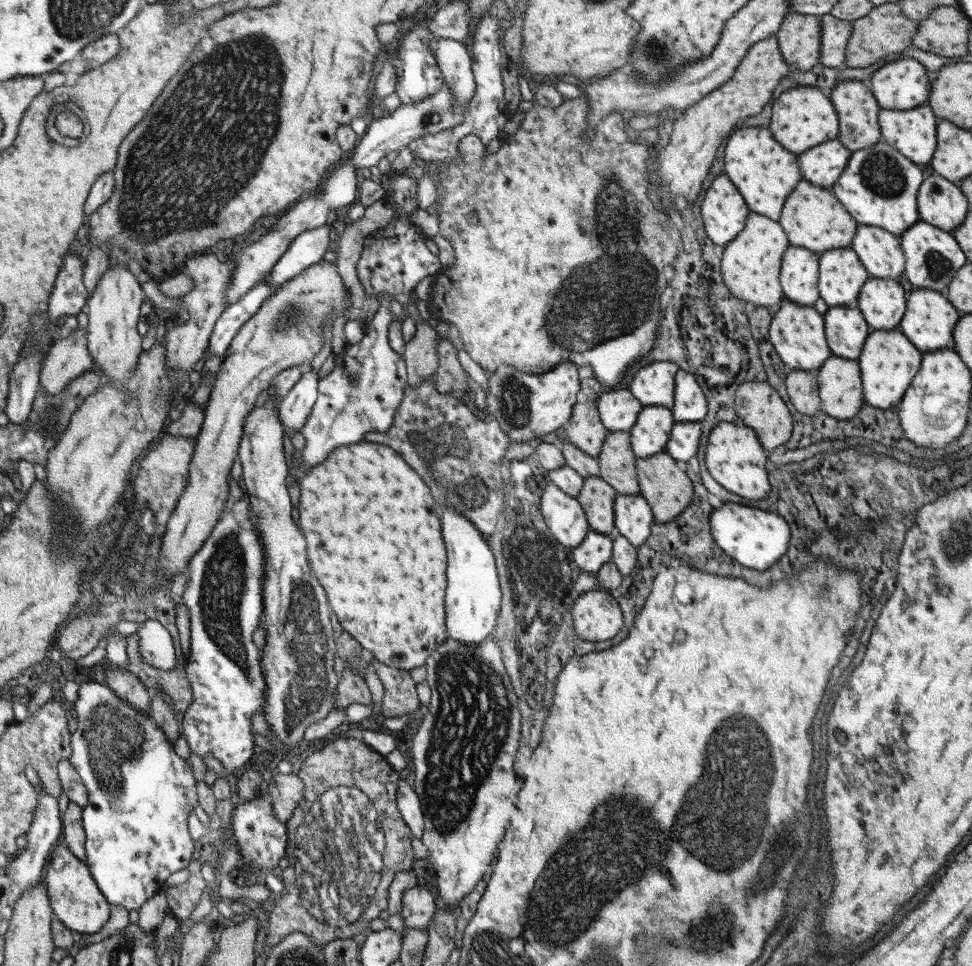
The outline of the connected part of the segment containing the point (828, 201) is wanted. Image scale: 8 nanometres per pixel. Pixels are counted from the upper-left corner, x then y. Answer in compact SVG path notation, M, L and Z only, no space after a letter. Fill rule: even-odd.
M804 179L788 195L778 221L787 234L789 244L802 246L818 255L850 247L859 225L831 190L814 186Z

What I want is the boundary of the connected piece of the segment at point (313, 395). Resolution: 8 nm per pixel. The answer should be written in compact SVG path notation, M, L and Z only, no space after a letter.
M308 364L302 369L300 380L278 403L277 416L284 435L292 438L306 425L307 417L317 399L319 379L318 372L314 372L312 364Z

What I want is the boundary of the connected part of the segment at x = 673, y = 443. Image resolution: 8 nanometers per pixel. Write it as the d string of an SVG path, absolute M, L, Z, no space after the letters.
M676 423L665 452L679 464L690 460L692 456L702 456L702 426L700 423Z

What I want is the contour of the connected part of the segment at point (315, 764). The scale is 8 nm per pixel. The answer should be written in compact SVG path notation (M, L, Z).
M354 737L339 738L334 742L327 744L320 750L315 751L312 755L308 756L302 763L299 773L297 774L304 783L304 796L296 809L286 823L288 844L286 854L288 858L294 858L297 854L296 865L298 868L297 880L283 880L284 891L278 903L275 904L269 916L269 928L266 938L266 944L274 947L280 943L288 934L292 932L303 932L306 936L310 937L316 945L324 947L326 944L336 939L345 939L352 936L355 931L362 932L365 928L370 926L370 923L380 917L383 911L387 911L388 907L388 888L394 880L394 875L401 870L412 870L412 864L416 860L414 852L412 852L412 839L413 834L410 827L404 822L400 810L398 810L398 781L400 774L395 771L390 763L386 760L386 756L376 752L370 748L364 741L360 741Z

